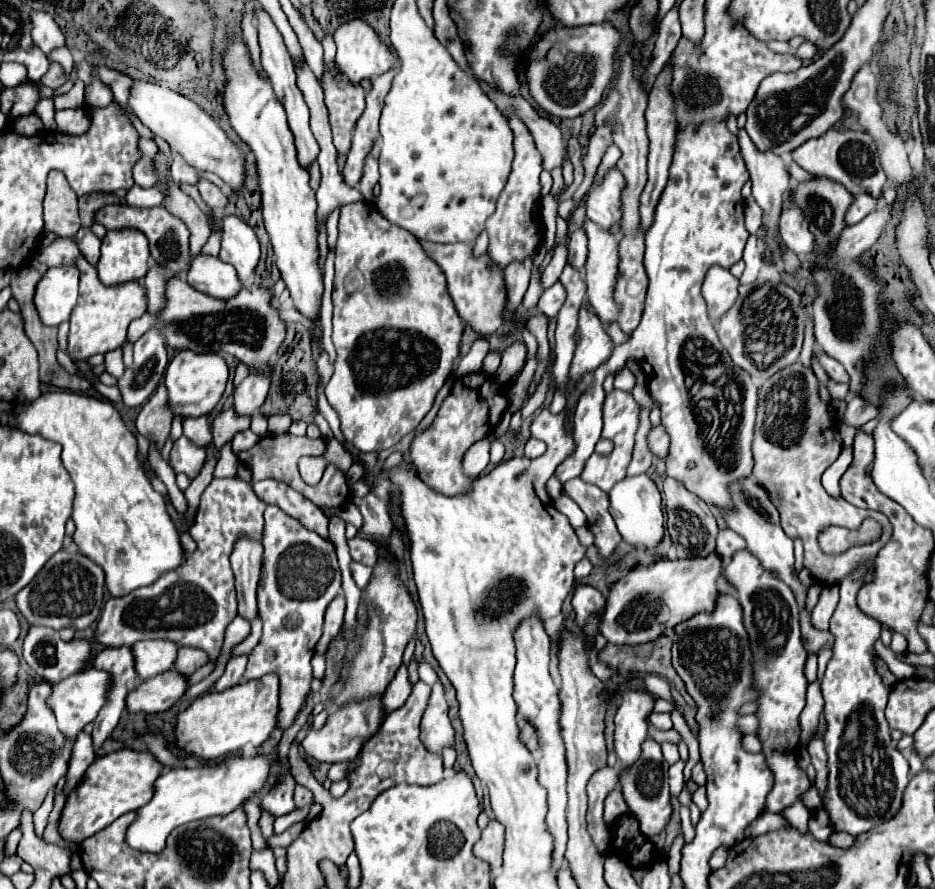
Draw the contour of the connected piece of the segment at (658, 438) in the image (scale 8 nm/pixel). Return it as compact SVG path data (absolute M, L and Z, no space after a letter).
M661 425L659 427L653 427L651 433L649 433L649 449L651 449L651 453L655 453L661 459L665 459L667 447L669 447L669 437L667 437L665 429Z

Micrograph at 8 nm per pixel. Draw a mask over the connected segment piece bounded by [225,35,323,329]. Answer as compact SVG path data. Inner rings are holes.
M229 35L225 75L225 111L237 135L251 147L257 157L259 185L263 195L263 219L271 237L275 265L281 271L285 289L291 293L295 309L311 321L313 329L319 321L323 275L319 269L317 247L317 201L315 191L309 187L309 173L297 163L297 151L293 133L287 125L285 109L277 101L271 83L253 69L249 51L237 35Z

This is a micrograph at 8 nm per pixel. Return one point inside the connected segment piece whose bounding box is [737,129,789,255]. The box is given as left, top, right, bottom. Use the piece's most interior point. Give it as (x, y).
(770, 179)

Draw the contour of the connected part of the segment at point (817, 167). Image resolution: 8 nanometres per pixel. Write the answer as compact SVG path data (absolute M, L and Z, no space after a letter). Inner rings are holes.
M829 129L825 135L817 137L817 139L809 139L799 149L795 149L793 161L813 175L839 181L853 195L869 193L875 199L881 197L881 189L885 185L885 173L881 169L881 161L879 161L875 141L863 131Z

